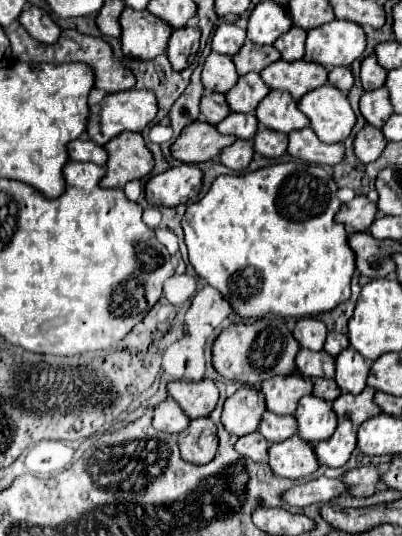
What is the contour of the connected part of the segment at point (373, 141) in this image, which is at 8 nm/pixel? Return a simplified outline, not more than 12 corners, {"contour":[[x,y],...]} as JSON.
{"contour":[[366,124],[356,134],[354,152],[364,164],[378,160],[386,140]]}

